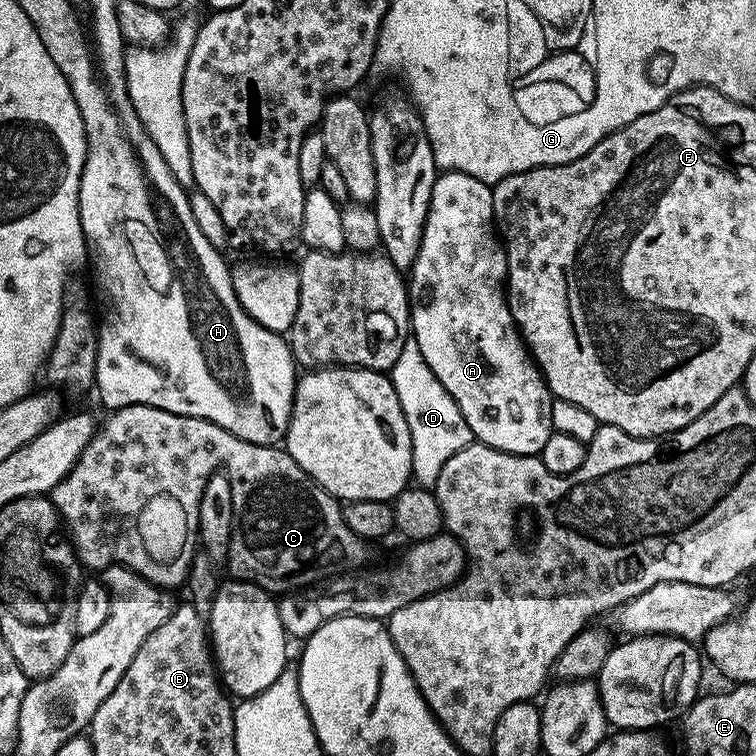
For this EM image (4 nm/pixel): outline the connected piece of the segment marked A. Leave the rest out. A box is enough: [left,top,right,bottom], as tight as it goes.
[406,171,554,456]

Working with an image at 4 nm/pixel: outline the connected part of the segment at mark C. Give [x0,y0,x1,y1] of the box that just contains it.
[50,404,369,594]

